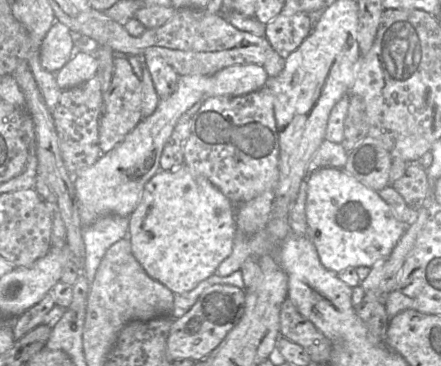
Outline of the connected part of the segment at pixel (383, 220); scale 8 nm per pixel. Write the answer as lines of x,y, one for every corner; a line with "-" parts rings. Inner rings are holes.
320,168
306,178
307,237
315,246
322,265
335,273
346,268
368,267
386,259
404,234
409,224
400,222
378,193
344,169

